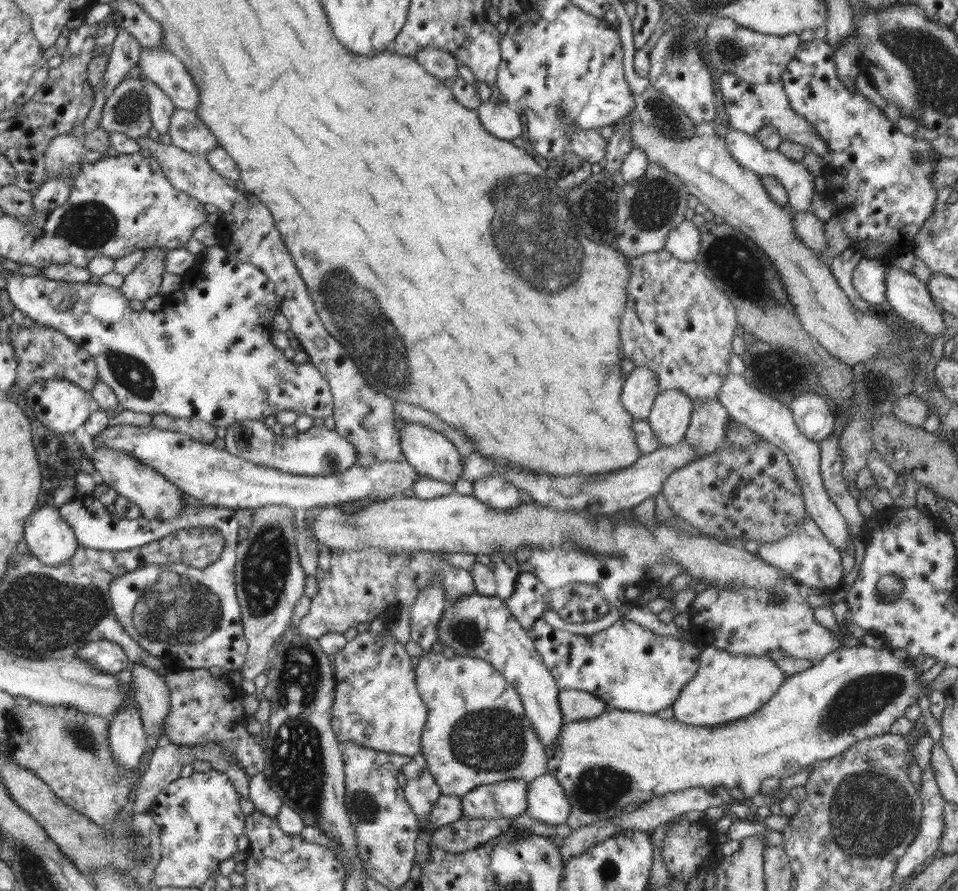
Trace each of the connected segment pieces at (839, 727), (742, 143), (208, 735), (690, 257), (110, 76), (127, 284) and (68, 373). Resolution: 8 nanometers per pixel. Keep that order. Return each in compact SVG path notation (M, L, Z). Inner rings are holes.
M863 644L854 647L843 645L834 652L824 656L819 665L812 665L808 670L786 677L784 682L780 685L780 688L774 693L774 696L771 696L770 700L767 700L764 706L761 706L756 712L742 717L741 719L731 721L730 723L716 726L692 726L691 724L678 722L673 718L664 720L655 714L619 711L618 709L604 711L602 714L588 720L572 721L569 723L564 722L558 733L555 745L552 748L546 747L545 751L546 759L548 759L547 772L558 780L566 798L570 801L570 814L565 823L568 824L572 830L578 827L588 826L589 824L594 824L595 822L609 818L609 810L614 810L610 818L618 817L618 814L621 814L625 806L630 806L630 804L634 804L634 802L641 802L642 800L649 801L654 796L662 796L668 792L678 792L694 787L710 789L724 787L733 796L735 801L752 798L754 794L759 793L762 781L766 780L768 777L776 776L782 778L784 776L790 776L800 769L812 766L816 760L826 763L834 758L834 756L842 755L850 746L861 740L888 734L890 726L894 724L894 721L900 718L900 716L905 716L904 713L908 706L912 706L912 704L916 703L918 697L922 695L930 696L930 694L926 693L926 690L928 690L928 683L924 685L918 683L918 677L922 673L916 673L916 671L914 671L913 663L914 658L911 658L905 650L900 650L899 648L886 645L882 647L882 649L875 650ZM788 762L795 764L794 767L785 769L784 765Z
M724 128L723 137L726 142L726 148L730 154L741 164L746 170L755 172L759 177L771 176L780 181L780 184L786 189L788 197L788 207L792 211L810 210L812 209L812 198L814 198L814 179L815 176L808 171L808 167L799 161L793 161L780 154L778 150L768 150L762 146L758 139L754 139L753 135L730 128Z
M208 669L171 670L163 675L170 691L171 709L163 724L163 734L170 743L186 746L214 743L225 746L250 778L264 770L264 740L246 731L247 718L243 707L245 692L230 684L228 676L212 677Z
M691 220L682 221L668 233L664 249L676 258L694 262L700 248L699 228Z
M117 28L116 39L107 50L109 60L102 80L107 86L106 90L110 91L122 82L126 73L130 73L132 68L136 67L142 49L141 44L128 31Z
M145 248L143 259L134 267L131 274L119 279L119 289L128 300L146 302L160 289L162 276L165 273L164 249Z
M37 322L31 328L11 324L10 336L18 359L17 383L24 391L30 388L34 381L54 379L69 380L80 388L91 391L99 379L96 362L90 353L59 330Z

